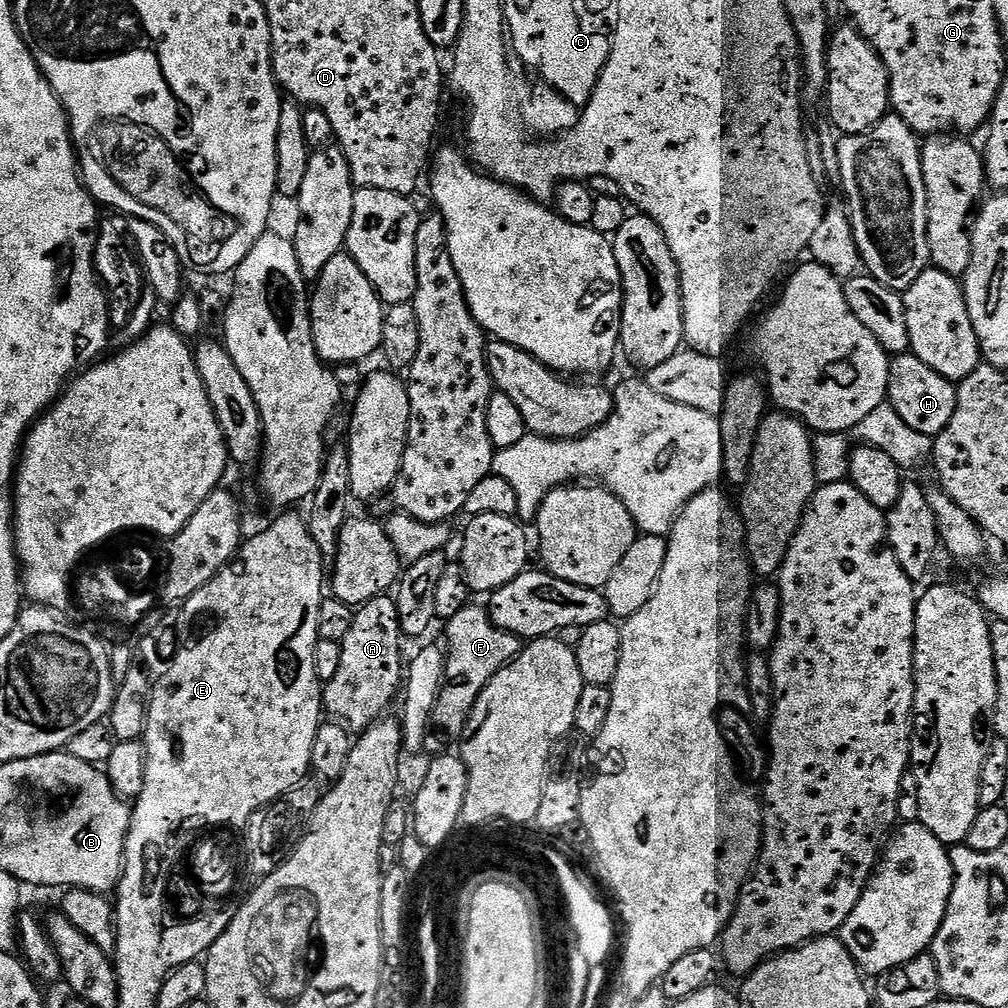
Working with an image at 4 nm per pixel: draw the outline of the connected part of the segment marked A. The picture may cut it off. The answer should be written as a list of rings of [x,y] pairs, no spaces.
[[[385,594],[378,598],[370,598],[370,602],[359,605],[355,609],[350,634],[340,641],[342,659],[334,678],[330,678],[322,688],[322,708],[329,717],[335,718],[339,723],[352,730],[363,730],[376,720],[385,715],[384,712],[392,704],[392,699],[397,699],[402,688],[402,677],[406,672],[406,660],[400,657],[400,619],[398,618],[398,606],[391,595]]]

